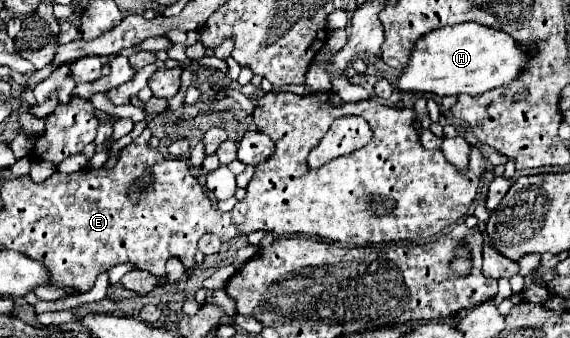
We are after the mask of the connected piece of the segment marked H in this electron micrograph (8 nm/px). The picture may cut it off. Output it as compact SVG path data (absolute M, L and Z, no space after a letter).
M467 22L457 26L435 28L421 36L407 62L403 74L397 78L397 86L411 94L437 94L437 96L459 96L459 94L483 94L501 84L509 84L521 72L527 62L527 52L505 32Z

